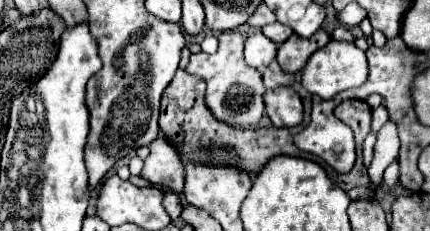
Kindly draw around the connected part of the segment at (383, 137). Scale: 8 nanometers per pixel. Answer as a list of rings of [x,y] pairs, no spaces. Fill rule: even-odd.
[[[386,123],[378,131],[378,139],[376,139],[376,147],[374,147],[374,159],[368,167],[372,187],[382,183],[382,173],[390,163],[394,163],[398,159],[398,149],[400,149],[400,139],[396,133],[396,125]]]

